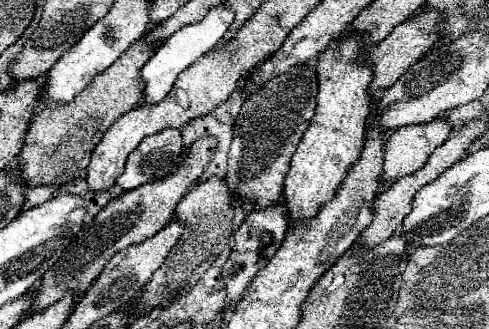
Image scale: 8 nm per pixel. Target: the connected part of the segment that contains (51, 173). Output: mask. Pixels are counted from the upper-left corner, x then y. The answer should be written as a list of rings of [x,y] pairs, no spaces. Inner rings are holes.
[[[142,37],[140,41],[132,43],[124,55],[116,59],[112,67],[102,71],[102,75],[96,75],[88,87],[74,97],[72,103],[56,103],[48,107],[40,107],[30,123],[30,129],[26,133],[26,143],[22,153],[18,155],[18,163],[22,167],[22,177],[28,187],[44,185],[44,183],[56,183],[60,185],[60,191],[54,195],[60,195],[64,191],[84,195],[86,179],[84,171],[90,161],[90,153],[94,151],[96,143],[100,143],[104,131],[126,111],[136,107],[142,99],[138,91],[144,89],[144,83],[140,79],[140,69],[144,63],[154,55],[152,45]]]

